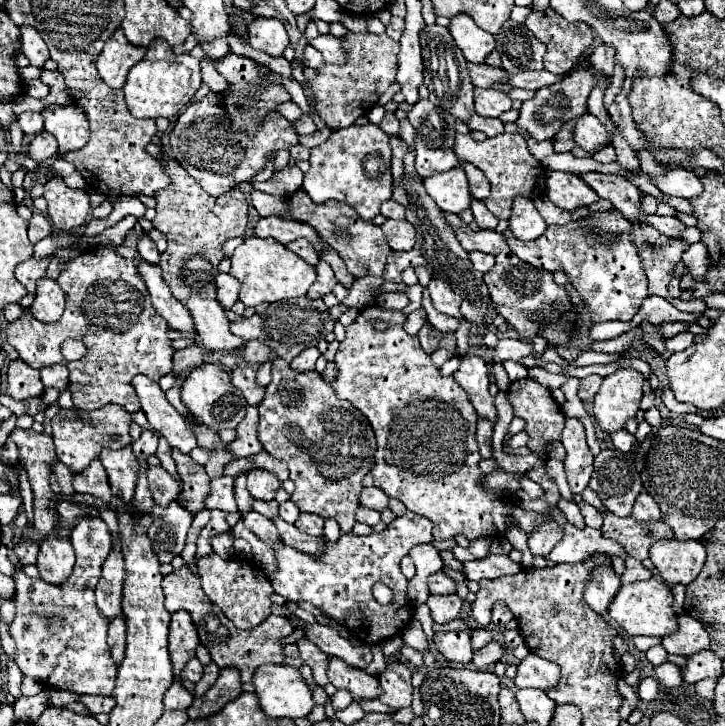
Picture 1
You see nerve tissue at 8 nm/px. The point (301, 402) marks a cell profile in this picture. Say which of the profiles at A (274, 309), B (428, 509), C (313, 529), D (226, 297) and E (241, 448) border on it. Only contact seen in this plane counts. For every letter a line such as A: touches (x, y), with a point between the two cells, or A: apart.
A: touches (283, 359)
B: touches (365, 417)
C: touches (313, 513)
D: apart
E: touches (257, 429)

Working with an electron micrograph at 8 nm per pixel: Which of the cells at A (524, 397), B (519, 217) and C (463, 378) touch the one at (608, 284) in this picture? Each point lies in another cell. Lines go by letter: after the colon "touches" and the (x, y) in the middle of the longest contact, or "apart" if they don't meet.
A: apart
B: touches (527, 240)
C: apart

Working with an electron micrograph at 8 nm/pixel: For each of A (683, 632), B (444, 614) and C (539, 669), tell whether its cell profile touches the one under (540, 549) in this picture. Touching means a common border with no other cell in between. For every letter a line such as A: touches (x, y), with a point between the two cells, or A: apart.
A: apart
B: apart
C: apart

